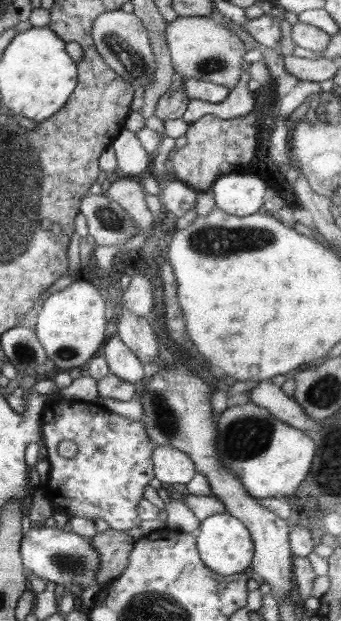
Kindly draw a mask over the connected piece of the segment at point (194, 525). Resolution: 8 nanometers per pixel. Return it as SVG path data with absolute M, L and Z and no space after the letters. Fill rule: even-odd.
M162 483L158 485L158 488L166 499L165 510L168 513L168 520L166 521L167 529L197 534L199 531L199 521L196 515L192 513L192 510L186 504L172 499L170 485Z

